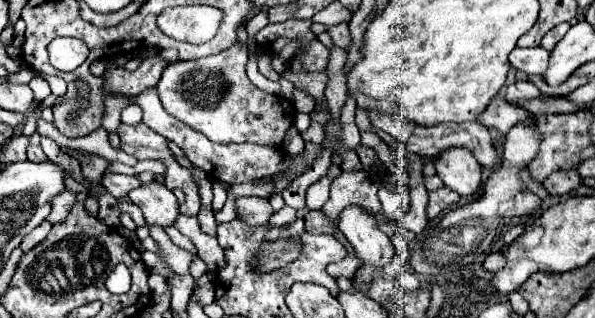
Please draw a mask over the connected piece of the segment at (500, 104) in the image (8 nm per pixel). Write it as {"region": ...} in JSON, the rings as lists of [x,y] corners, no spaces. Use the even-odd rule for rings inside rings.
{"region":[[[495,96],[495,98],[491,100],[491,104],[489,104],[475,120],[479,120],[479,124],[483,124],[483,126],[487,126],[487,128],[495,128],[495,130],[499,130],[501,134],[507,134],[509,128],[513,128],[517,122],[521,122],[521,120],[525,120],[525,118],[529,118],[529,116],[531,116],[531,114],[529,114],[525,108],[521,108],[521,106],[511,106],[511,104],[505,102],[503,98]]]}

